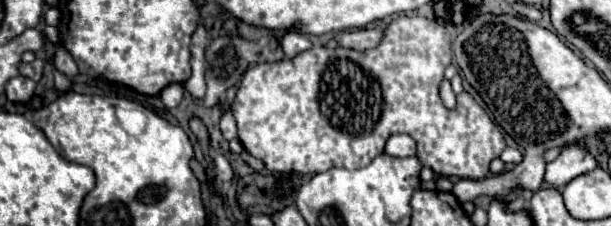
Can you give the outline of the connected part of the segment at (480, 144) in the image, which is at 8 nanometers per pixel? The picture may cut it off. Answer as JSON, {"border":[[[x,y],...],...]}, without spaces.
{"border":[[[398,17],[384,29],[378,47],[368,51],[312,47],[298,53],[294,59],[260,63],[246,71],[232,101],[232,111],[238,123],[238,139],[244,149],[262,159],[266,169],[280,173],[320,173],[332,167],[360,169],[384,153],[384,143],[394,133],[406,133],[416,141],[418,161],[438,175],[456,175],[462,179],[484,179],[490,175],[490,161],[500,157],[506,141],[500,127],[488,113],[462,91],[456,107],[446,111],[438,97],[438,85],[444,69],[452,61],[450,33],[444,25],[426,17]]]}

